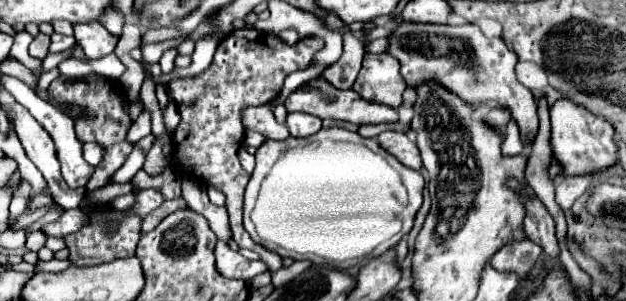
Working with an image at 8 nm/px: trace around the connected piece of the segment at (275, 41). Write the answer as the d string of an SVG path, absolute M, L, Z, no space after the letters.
M233 29L219 43L215 61L207 71L197 77L171 81L171 95L177 101L177 109L181 113L181 123L173 133L173 149L179 161L179 169L195 175L205 185L215 185L227 195L227 213L235 243L241 249L259 253L261 261L269 269L281 269L281 257L253 243L241 223L243 193L249 181L249 173L243 171L237 157L245 135L243 111L249 105L271 103L279 95L285 77L293 71L305 69L311 63L313 53L321 47L323 39L319 37L305 37L299 39L295 45L287 45L273 33L265 35L257 29Z

